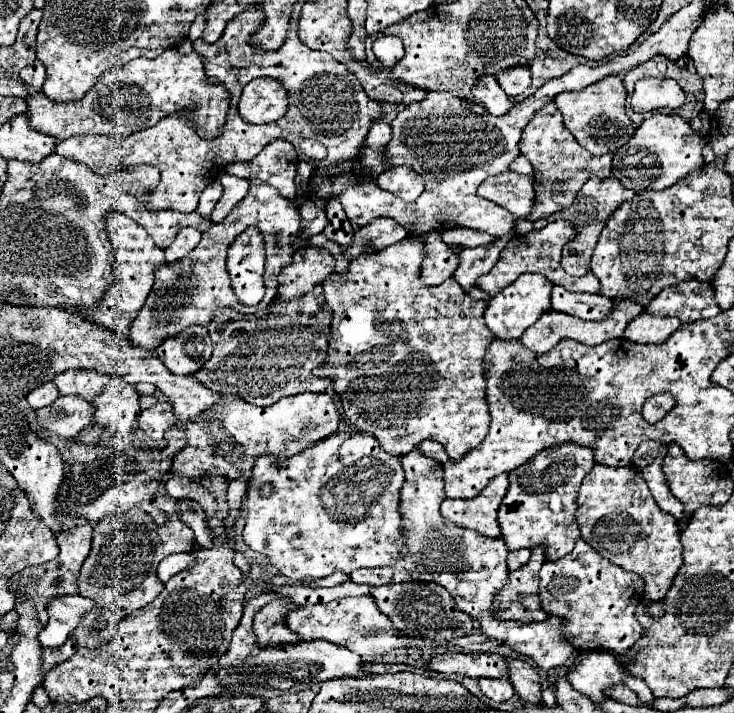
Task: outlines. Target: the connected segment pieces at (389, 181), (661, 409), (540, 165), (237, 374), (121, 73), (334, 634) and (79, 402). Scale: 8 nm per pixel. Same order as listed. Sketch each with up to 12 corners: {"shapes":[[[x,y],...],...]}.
{"shapes":[[[406,165],[392,167],[377,179],[386,191],[414,201],[424,179]],[[668,393],[644,403],[642,417],[658,423],[676,403]],[[554,103],[524,127],[534,167],[528,221],[572,205],[592,175],[612,177],[612,153],[582,149]],[[322,285],[232,320],[194,381],[248,403],[318,389],[332,309]],[[166,49],[112,67],[80,101],[26,99],[60,141],[126,137],[192,109],[216,137],[228,97],[202,57]],[[370,595],[288,613],[300,641],[326,639],[358,655],[438,649],[398,637]],[[60,395],[36,411],[54,437],[76,437],[94,417],[94,405]]]}

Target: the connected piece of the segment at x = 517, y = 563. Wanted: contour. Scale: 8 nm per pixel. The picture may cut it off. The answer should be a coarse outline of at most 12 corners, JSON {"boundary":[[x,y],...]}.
{"boundary":[[530,549],[508,553],[508,569],[524,567],[528,563]]}

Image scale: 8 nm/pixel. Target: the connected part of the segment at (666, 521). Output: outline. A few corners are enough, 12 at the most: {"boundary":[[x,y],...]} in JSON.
{"boundary":[[594,465],[576,523],[604,559],[664,599],[680,525],[640,469]]}

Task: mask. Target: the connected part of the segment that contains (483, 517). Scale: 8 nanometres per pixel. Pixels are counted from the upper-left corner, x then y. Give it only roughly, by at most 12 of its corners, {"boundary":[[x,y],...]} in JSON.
{"boundary":[[500,473],[474,499],[446,499],[442,515],[460,527],[500,537]]}

